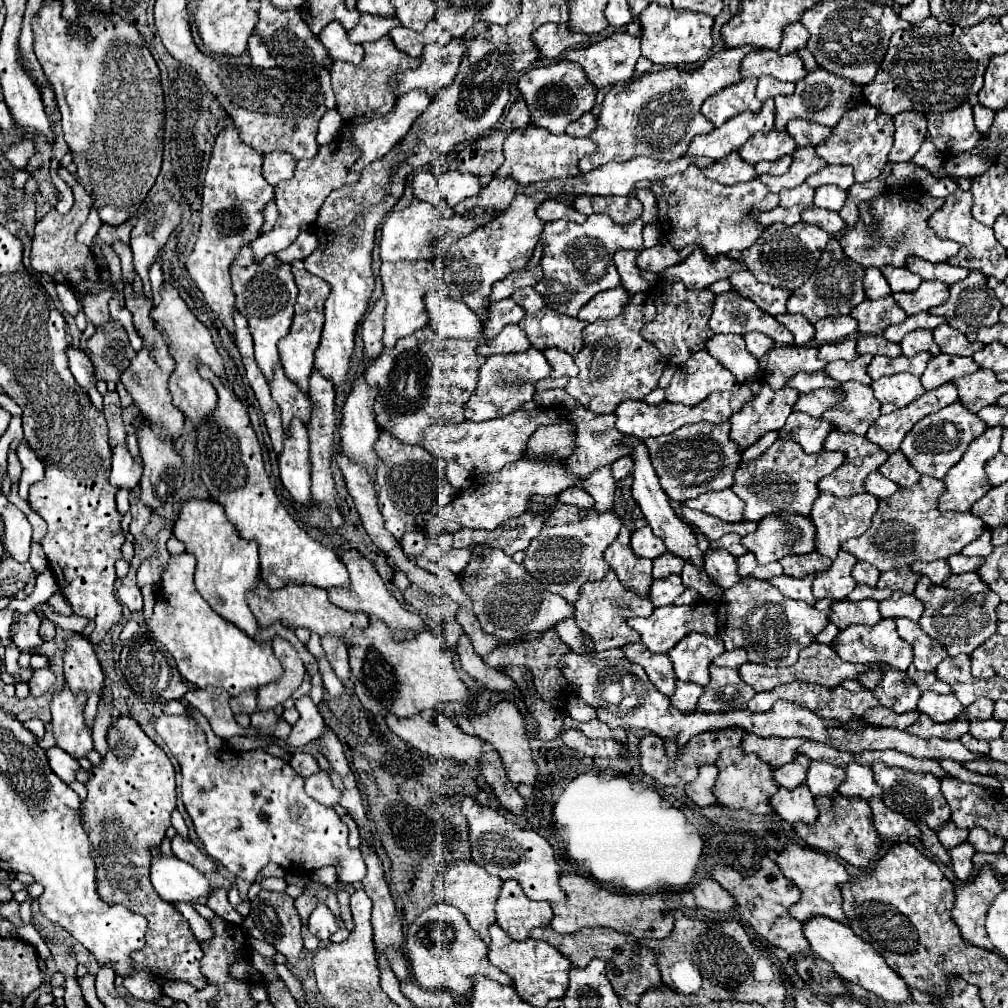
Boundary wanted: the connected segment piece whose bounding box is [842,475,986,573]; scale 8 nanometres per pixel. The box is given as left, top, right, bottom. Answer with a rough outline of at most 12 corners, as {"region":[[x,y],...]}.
{"region":[[922,475],[842,549],[882,573],[960,553],[986,525]]}

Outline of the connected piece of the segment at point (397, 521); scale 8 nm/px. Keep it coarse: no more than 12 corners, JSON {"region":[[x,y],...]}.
{"region":[[380,433],[378,507],[402,541],[456,491],[446,463]]}

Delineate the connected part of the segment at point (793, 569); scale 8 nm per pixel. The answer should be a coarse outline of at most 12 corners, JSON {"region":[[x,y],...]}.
{"region":[[816,551],[780,559],[784,573],[804,577],[826,571],[828,557]]}

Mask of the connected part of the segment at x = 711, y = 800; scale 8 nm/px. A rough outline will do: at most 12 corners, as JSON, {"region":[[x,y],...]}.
{"region":[[716,765],[700,767],[686,795],[700,807],[716,807]]}

